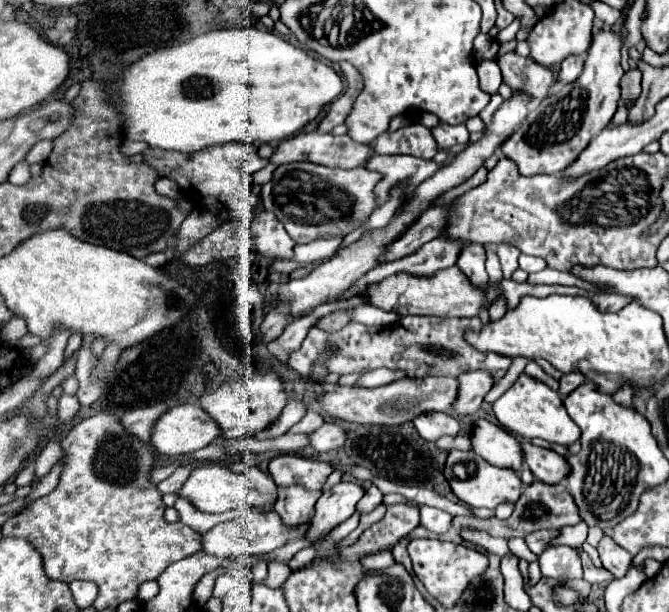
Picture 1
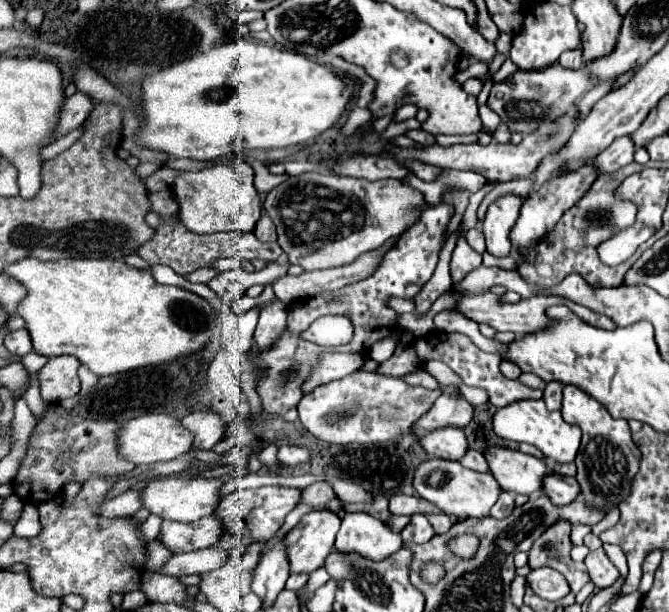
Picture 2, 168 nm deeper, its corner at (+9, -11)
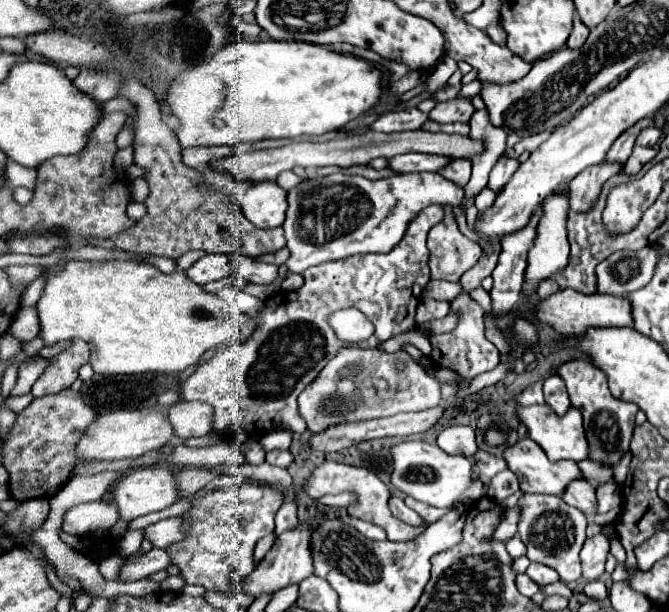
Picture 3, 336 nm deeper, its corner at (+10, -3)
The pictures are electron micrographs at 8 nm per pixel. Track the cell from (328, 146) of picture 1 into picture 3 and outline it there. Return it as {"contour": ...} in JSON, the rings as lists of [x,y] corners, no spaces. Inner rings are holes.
{"contour":[[[406,153],[394,155],[388,159],[388,169],[396,173],[410,173],[410,171],[438,171],[448,163],[448,157],[442,155],[420,155],[420,153]]]}

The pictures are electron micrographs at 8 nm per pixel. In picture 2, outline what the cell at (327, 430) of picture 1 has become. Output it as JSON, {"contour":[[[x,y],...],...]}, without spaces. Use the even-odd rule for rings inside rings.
{"contour":[[[281,445],[277,451],[277,467],[295,467],[309,461],[309,451],[297,445]]]}

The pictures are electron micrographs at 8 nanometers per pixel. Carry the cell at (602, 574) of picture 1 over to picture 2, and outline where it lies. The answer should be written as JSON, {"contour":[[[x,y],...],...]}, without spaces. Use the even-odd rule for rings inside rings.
{"contour":[[[559,519],[553,527],[547,527],[545,533],[529,549],[529,567],[557,569],[567,579],[571,591],[579,593],[579,589],[589,581],[589,575],[583,563],[575,563],[569,557],[569,551],[573,549],[569,535],[571,525],[563,523],[563,519]]]}

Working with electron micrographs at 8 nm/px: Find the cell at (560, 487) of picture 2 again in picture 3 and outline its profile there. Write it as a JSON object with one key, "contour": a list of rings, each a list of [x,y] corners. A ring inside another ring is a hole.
{"contour":[[[574,479],[562,495],[564,503],[578,507],[580,511],[586,513],[588,519],[592,519],[596,515],[596,495],[594,495],[594,485],[584,481],[584,479]]]}

